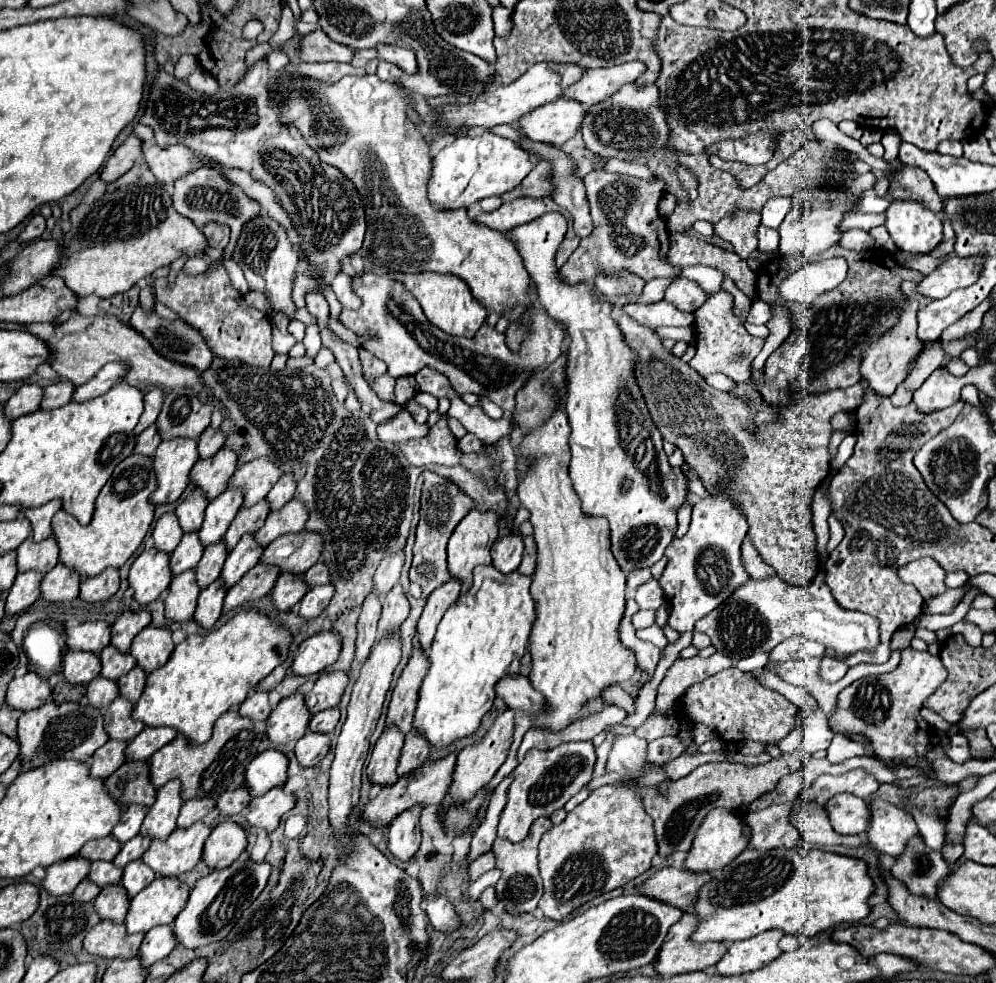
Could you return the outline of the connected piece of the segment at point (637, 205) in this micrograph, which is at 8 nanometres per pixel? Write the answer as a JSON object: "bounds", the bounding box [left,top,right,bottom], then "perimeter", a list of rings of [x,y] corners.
{"bounds":[559,171,679,285],"perimeter":[[[591,171],[583,177],[583,183],[595,229],[589,237],[581,239],[579,247],[561,267],[559,277],[567,285],[591,281],[599,273],[617,271],[633,273],[643,281],[651,281],[655,277],[675,277],[679,273],[679,269],[667,261],[667,225],[657,211],[657,203],[665,196],[665,183],[661,179],[647,183],[629,175]]]}

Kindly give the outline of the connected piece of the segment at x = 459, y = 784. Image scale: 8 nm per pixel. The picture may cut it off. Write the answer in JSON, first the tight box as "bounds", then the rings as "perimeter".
{"bounds":[441,709,515,807],"perimeter":[[[507,709],[505,713],[501,713],[497,717],[497,721],[493,723],[491,731],[485,735],[483,741],[479,741],[473,747],[465,747],[457,755],[457,763],[455,763],[455,769],[453,769],[453,781],[451,781],[451,787],[447,791],[447,799],[441,803],[441,807],[465,805],[467,801],[471,801],[477,795],[477,791],[481,787],[485,787],[493,779],[495,771],[503,765],[503,761],[507,757],[507,751],[509,751],[509,745],[511,745],[511,737],[513,737],[513,717],[515,717],[515,711],[513,709]]]}

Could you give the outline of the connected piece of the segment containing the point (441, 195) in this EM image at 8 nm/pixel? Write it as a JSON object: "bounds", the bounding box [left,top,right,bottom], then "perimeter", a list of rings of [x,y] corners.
{"bounds":[427,131,533,211],"perimeter":[[[485,131],[481,135],[457,137],[449,147],[441,149],[433,157],[427,197],[431,205],[439,211],[467,209],[475,201],[493,195],[503,195],[505,191],[515,189],[531,169],[533,163],[529,161],[529,155],[517,143],[505,137],[499,137],[491,131]]]}

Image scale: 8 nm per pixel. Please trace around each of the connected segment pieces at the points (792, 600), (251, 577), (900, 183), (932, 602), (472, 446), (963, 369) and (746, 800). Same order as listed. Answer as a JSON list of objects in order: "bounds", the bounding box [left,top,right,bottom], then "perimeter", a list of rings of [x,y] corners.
[{"bounds":[695,571,879,661],"perimeter":[[[821,571],[811,587],[795,587],[781,581],[777,575],[765,579],[749,579],[739,585],[719,607],[705,615],[695,631],[709,635],[713,647],[737,661],[753,653],[771,651],[783,639],[791,635],[805,635],[813,641],[823,643],[827,649],[833,647],[837,655],[851,655],[855,651],[873,649],[879,643],[877,621],[859,611],[845,611],[835,601],[825,583],[825,573]]]},{"bounds":[223,563,279,613],"perimeter":[[[257,563],[249,573],[245,573],[241,577],[241,581],[237,585],[233,585],[229,591],[227,591],[227,597],[225,597],[225,605],[223,605],[223,613],[235,609],[237,605],[245,605],[249,601],[255,601],[263,595],[267,595],[277,577],[279,577],[279,567],[275,565],[267,565],[267,563]]]},{"bounds":[889,165,943,213],"perimeter":[[[903,165],[901,169],[897,169],[889,177],[889,181],[891,181],[889,195],[893,199],[917,201],[917,203],[925,205],[927,209],[931,209],[933,213],[943,211],[943,199],[935,193],[935,187],[931,185],[931,179],[921,169]]]},{"bounds":[923,585,970,614],"perimeter":[[[967,585],[948,589],[945,593],[926,601],[925,608],[923,605],[923,612],[927,614],[949,614],[969,590],[970,587],[967,587]]]},{"bounds":[458,432,484,453],"perimeter":[[[469,432],[458,441],[458,446],[463,453],[480,453],[484,449],[482,441]]]},{"bounds":[947,358,969,377],"perimeter":[[[952,358],[947,364],[948,371],[954,376],[960,377],[969,371],[969,367],[961,360],[961,358]]]},{"bounds":[639,708,833,857],"perimeter":[[[821,708],[805,716],[804,725],[807,726],[805,741],[793,753],[781,755],[783,759],[779,757],[779,761],[773,759],[771,763],[757,765],[751,769],[747,769],[743,765],[731,765],[731,763],[705,763],[705,765],[695,767],[687,777],[681,777],[677,781],[669,781],[665,793],[659,793],[659,789],[655,789],[655,787],[639,789],[639,795],[643,799],[643,809],[655,823],[659,853],[663,857],[667,857],[675,851],[691,849],[695,829],[699,827],[699,821],[703,821],[703,817],[711,809],[715,809],[715,807],[735,809],[739,805],[749,805],[751,801],[755,801],[763,793],[775,789],[781,777],[799,771],[799,767],[803,765],[803,757],[807,757],[807,753],[815,753],[815,751],[829,747],[833,735],[831,735],[831,729],[827,725],[827,717]]]}]

